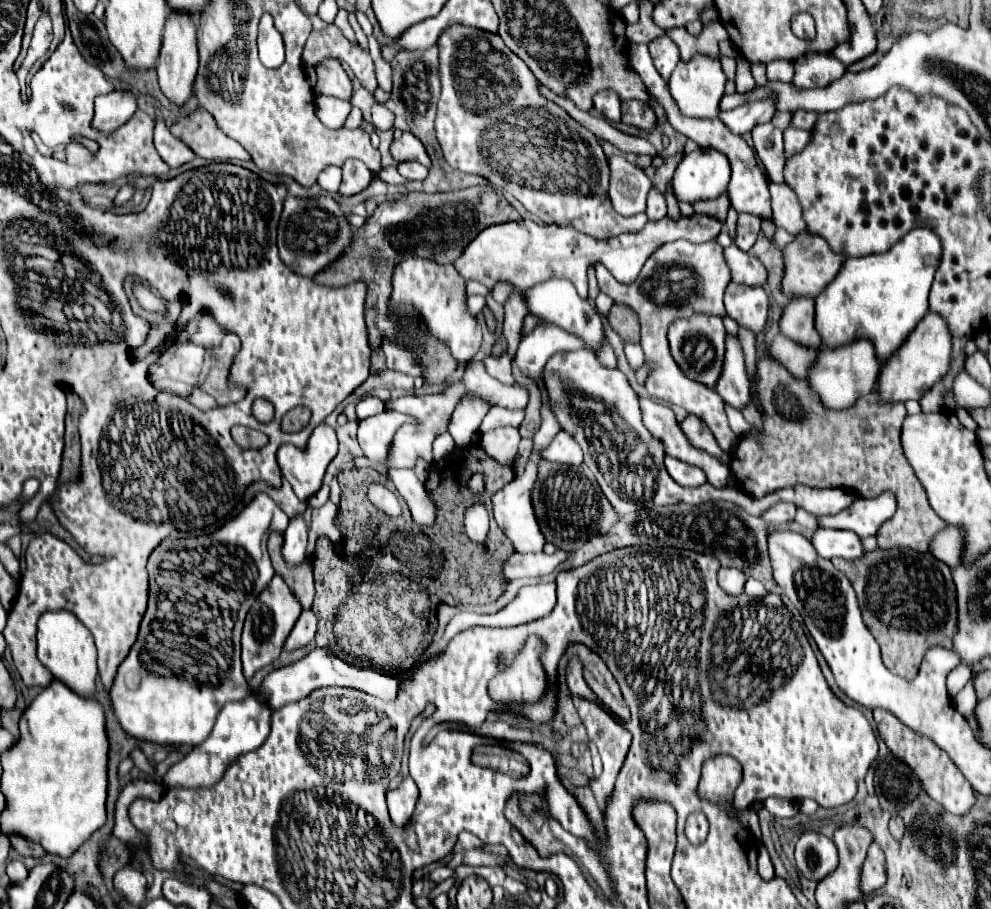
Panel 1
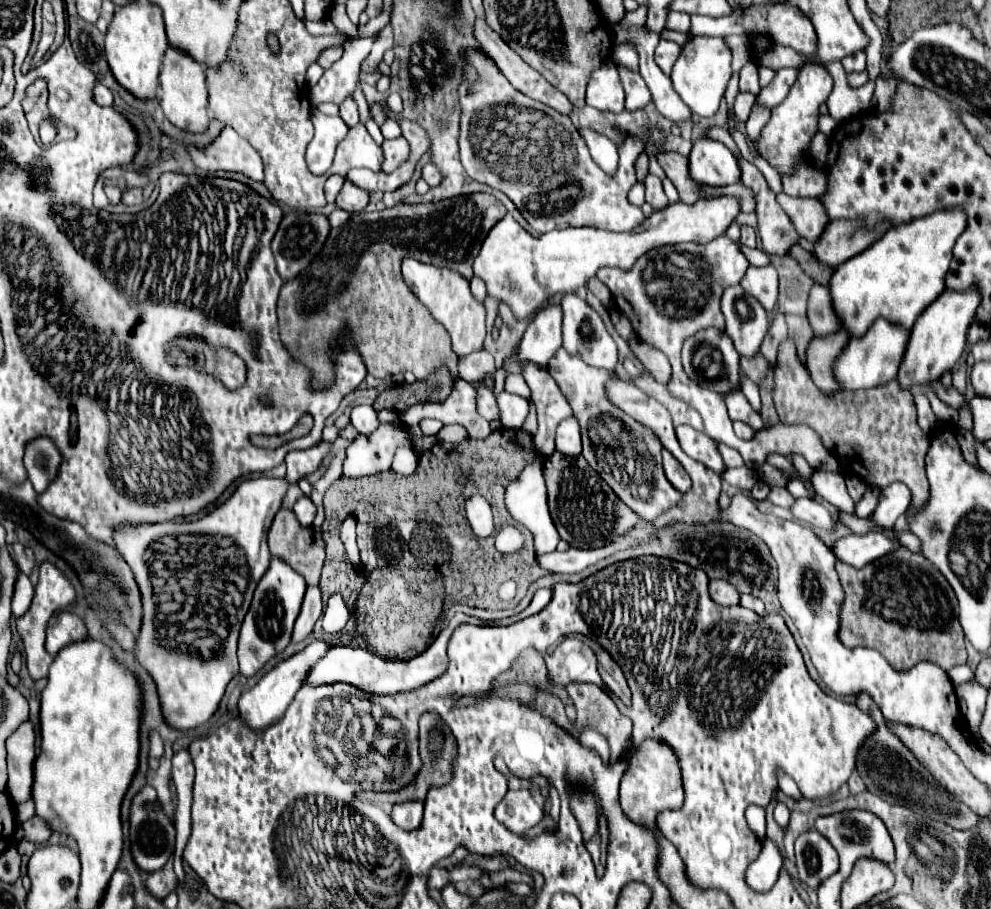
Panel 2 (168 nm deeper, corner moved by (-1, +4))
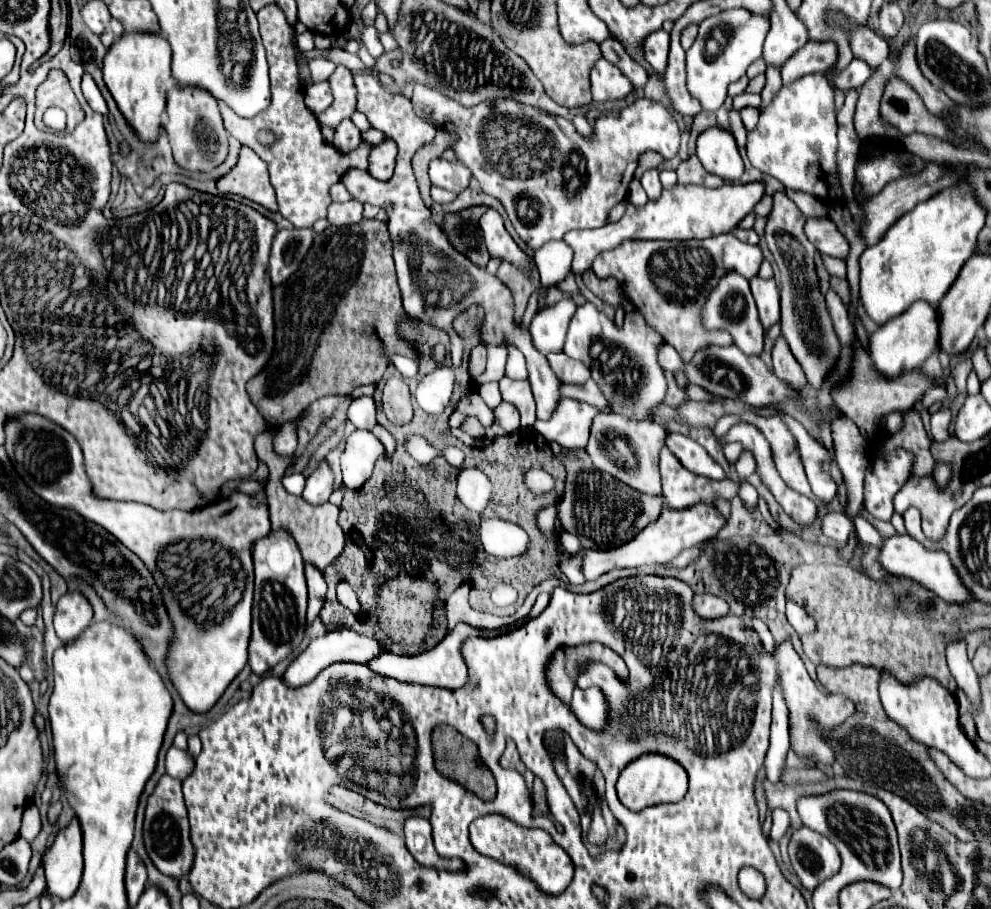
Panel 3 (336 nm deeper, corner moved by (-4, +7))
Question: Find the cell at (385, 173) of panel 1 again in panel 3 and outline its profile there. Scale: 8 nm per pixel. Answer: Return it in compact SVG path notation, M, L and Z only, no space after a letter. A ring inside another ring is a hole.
M436 186L431 187L430 194L432 200L438 204L452 202L458 195L458 194L454 194L454 192L444 190Z

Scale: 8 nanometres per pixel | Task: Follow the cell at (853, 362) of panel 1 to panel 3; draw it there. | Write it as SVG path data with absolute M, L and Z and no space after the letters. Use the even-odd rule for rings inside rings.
M916 302L912 304L904 314L888 320L882 324L868 340L868 354L874 364L874 368L888 376L894 378L898 374L918 370L924 360L936 350L938 344L938 322L936 322L936 310L934 306L926 302Z

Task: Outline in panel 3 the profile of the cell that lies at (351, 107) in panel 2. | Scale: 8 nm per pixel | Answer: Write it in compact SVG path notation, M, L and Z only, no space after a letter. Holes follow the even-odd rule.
M344 118L340 122L340 126L336 128L336 136L334 136L334 146L340 152L348 152L352 148L356 148L360 144L360 130L356 128L356 124L350 118Z

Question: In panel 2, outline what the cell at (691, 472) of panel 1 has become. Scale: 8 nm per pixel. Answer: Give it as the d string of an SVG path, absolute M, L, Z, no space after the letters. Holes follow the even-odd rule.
M663 449L663 469L665 469L665 477L669 479L669 483L677 491L685 493L691 487L691 479L687 475L687 471L683 469L683 465L667 449Z

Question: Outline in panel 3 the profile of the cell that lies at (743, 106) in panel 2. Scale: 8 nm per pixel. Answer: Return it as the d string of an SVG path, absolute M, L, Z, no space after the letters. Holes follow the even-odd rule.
M746 106L746 108L740 110L740 116L742 116L742 122L744 122L746 130L752 130L756 126L758 114L760 114L760 110L758 108L752 108L752 106Z

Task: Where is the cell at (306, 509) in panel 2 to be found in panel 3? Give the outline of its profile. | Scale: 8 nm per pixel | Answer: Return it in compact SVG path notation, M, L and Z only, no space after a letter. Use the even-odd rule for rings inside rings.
M322 462L320 468L306 478L306 488L302 492L302 498L308 500L308 504L312 506L320 506L328 502L330 494L332 494L332 472L328 462Z

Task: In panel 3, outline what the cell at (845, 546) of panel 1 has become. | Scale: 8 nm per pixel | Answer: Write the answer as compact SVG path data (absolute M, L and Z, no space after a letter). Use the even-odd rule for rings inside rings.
M898 534L898 536L886 538L878 550L878 562L884 566L884 570L898 574L898 576L904 576L904 578L910 578L910 580L926 586L928 590L936 592L940 598L944 598L948 602L966 602L972 598L972 594L960 582L954 566L950 564L948 554L938 552L938 550L936 552L926 550L920 542L912 540L912 536L908 536L908 534L904 534L904 536Z

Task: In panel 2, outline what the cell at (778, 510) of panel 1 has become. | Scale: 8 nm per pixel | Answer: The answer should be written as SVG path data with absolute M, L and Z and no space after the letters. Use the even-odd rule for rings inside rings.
M797 499L795 507L791 509L793 517L807 523L807 525L813 525L813 527L819 527L827 533L833 533L835 531L835 517L833 513L821 505L819 501L815 499Z

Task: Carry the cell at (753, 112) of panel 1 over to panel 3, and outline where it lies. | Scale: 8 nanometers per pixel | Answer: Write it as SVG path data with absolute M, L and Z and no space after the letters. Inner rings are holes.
M808 42L800 52L794 52L780 68L782 82L790 84L804 74L824 72L836 62L836 46L832 42Z

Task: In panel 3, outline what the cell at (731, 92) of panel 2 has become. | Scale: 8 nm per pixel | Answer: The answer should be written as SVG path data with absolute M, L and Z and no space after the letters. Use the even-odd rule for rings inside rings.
M734 108L730 110L730 132L736 138L736 144L738 146L744 146L746 144L746 128L744 128L744 124L740 120L740 114Z

